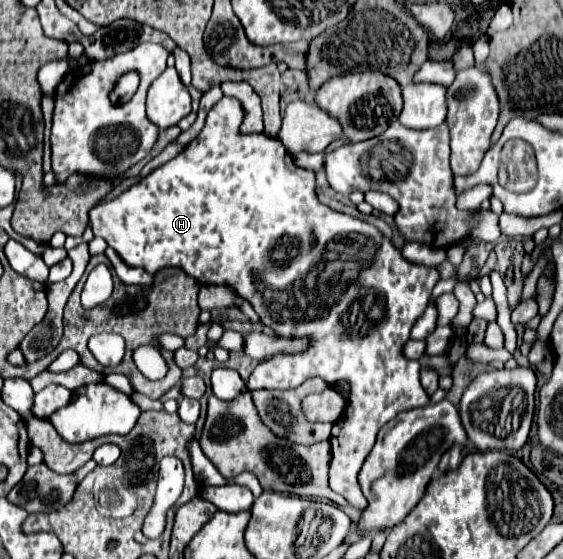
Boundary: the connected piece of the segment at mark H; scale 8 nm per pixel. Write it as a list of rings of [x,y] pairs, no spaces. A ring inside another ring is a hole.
[[[221,98],[207,114],[201,134],[187,144],[185,152],[153,170],[135,186],[129,186],[117,198],[93,208],[89,212],[91,228],[125,264],[143,268],[151,276],[169,266],[183,268],[201,286],[231,286],[255,308],[261,322],[273,328],[277,336],[297,334],[297,338],[310,338],[309,346],[299,354],[279,353],[263,360],[249,376],[247,388],[289,390],[313,376],[323,378],[329,386],[335,386],[337,382],[349,384],[349,406],[345,408],[343,418],[335,422],[331,434],[333,460],[329,484],[350,506],[365,510],[367,498],[361,492],[357,476],[375,444],[379,428],[399,412],[429,404],[429,396],[417,376],[421,366],[417,360],[407,360],[403,356],[403,346],[441,276],[435,266],[405,260],[389,238],[383,236],[381,244],[381,232],[375,226],[323,206],[315,196],[315,174],[297,168],[279,140],[265,134],[241,134],[242,120],[240,102],[234,98]]]

